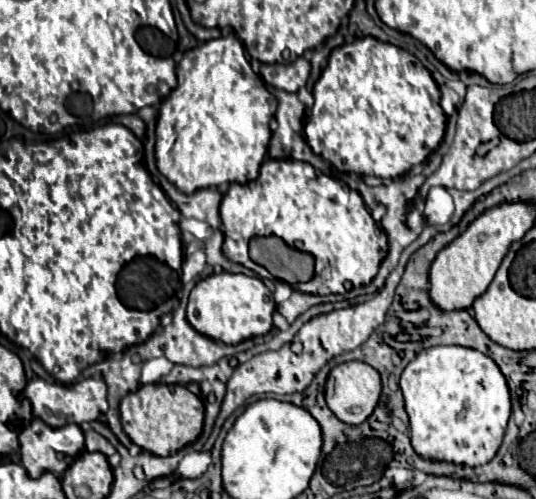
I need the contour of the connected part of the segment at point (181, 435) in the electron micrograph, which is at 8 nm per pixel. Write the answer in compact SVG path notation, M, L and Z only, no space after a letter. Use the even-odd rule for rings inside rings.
M141 385L135 393L127 393L121 401L121 421L129 439L145 451L167 457L193 443L203 429L205 405L183 385Z

